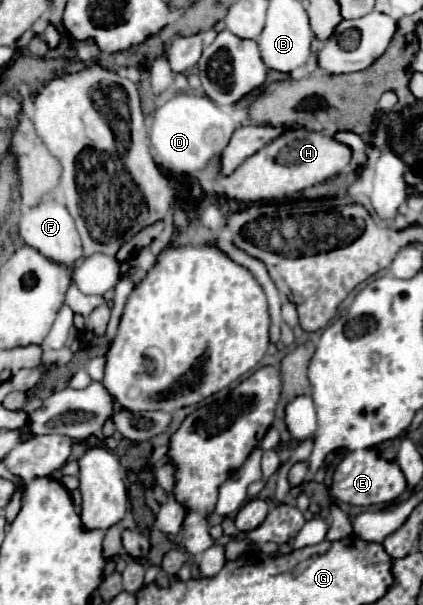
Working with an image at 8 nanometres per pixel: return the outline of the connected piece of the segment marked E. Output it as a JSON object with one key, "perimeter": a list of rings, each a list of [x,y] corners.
{"perimeter":[[[373,449],[353,451],[345,455],[345,459],[335,469],[335,481],[331,487],[331,493],[349,505],[361,505],[361,507],[383,507],[393,501],[397,501],[399,495],[407,491],[407,481],[397,463],[381,459]]]}

